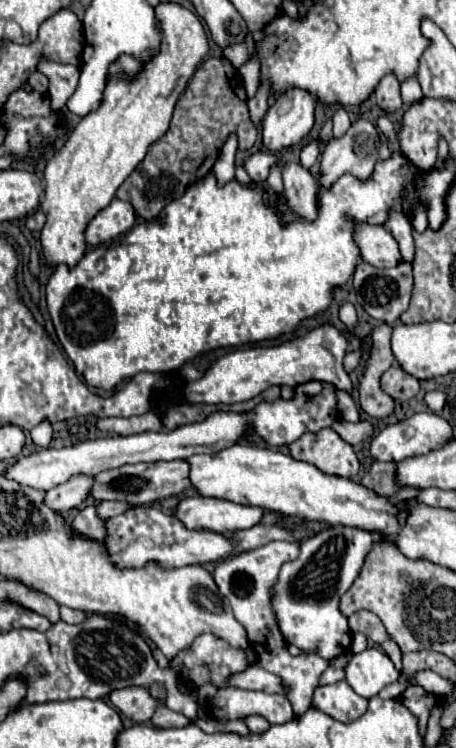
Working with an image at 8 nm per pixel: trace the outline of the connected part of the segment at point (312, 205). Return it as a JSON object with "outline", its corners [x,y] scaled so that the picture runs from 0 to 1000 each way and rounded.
{"outline":[[[629,215],[621,221],[621,245],[625,263],[634,277],[664,293],[686,295],[695,287],[695,245],[686,234],[660,223],[660,218]]]}

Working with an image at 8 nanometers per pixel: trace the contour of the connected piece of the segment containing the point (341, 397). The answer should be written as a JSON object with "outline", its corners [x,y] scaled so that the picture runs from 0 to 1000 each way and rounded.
{"outline":[[[739,520],[739,549],[757,563],[770,563],[770,566],[787,563],[787,549],[783,549],[770,528],[748,520]]]}

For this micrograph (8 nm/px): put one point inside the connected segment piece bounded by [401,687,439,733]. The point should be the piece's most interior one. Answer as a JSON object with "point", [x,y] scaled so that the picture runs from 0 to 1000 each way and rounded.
{"point":[921,939]}

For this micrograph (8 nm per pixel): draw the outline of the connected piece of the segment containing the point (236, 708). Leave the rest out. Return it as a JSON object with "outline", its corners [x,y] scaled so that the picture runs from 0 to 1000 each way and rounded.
{"outline":[[[515,918],[476,921],[463,951],[480,964],[520,964],[550,956],[572,956],[599,969],[616,969],[638,964],[638,943],[621,929],[590,929],[577,924],[533,924]]]}

